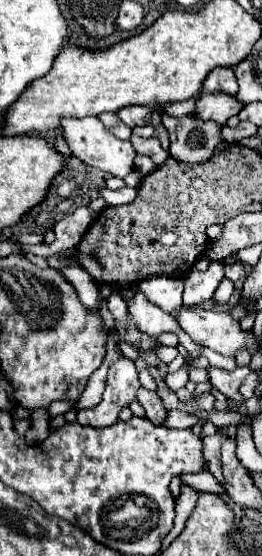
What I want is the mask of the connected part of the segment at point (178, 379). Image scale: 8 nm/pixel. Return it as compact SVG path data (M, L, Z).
M184 364L182 370L178 370L178 372L166 376L166 384L168 384L170 390L180 390L180 388L186 386L186 382L188 382L188 370L186 370L186 368L188 368L188 366Z

